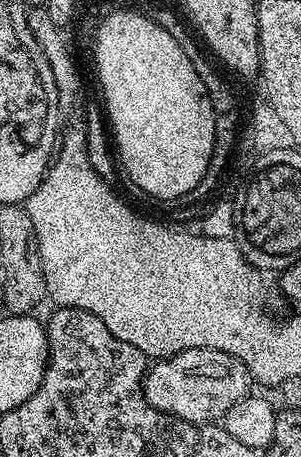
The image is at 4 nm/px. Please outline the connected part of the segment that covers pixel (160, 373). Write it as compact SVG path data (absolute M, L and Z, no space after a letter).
M189 349L155 360L144 382L146 398L152 407L161 413L173 413L180 420L199 427L205 426L205 421L221 422L228 410L251 392L250 385L252 378L244 363L215 349Z

